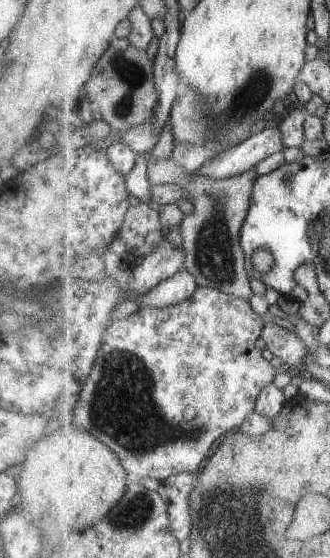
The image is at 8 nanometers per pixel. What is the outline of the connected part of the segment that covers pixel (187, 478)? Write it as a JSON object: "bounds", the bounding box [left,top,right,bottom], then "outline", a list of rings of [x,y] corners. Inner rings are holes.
{"bounds":[157,472,196,541],"outline":[[[183,472],[159,482],[157,492],[167,502],[170,512],[170,528],[179,541],[190,539],[192,515],[189,496],[196,486],[196,472]]]}

